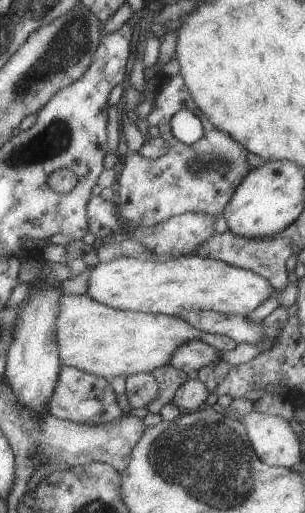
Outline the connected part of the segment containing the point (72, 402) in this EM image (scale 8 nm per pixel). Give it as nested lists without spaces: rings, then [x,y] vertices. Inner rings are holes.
[[[65,366],[60,376],[60,384],[54,398],[48,402],[53,415],[58,416],[62,420],[72,421],[82,424],[114,424],[118,420],[122,420],[127,412],[118,404],[118,394],[114,392],[114,388],[110,379],[98,376],[92,372],[86,372],[76,366]]]

